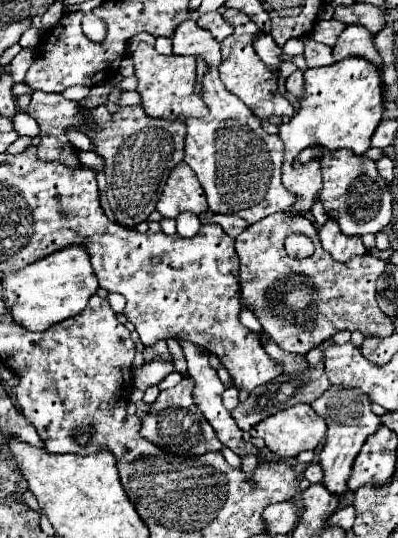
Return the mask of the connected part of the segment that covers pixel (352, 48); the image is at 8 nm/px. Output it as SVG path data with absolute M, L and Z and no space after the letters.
M352 24L352 26L348 26L340 34L336 46L332 48L332 56L334 56L336 62L344 60L344 58L350 58L350 56L366 58L368 62L372 62L374 66L378 66L378 70L382 70L382 58L376 52L372 40L374 38L372 38L372 34L366 28Z

